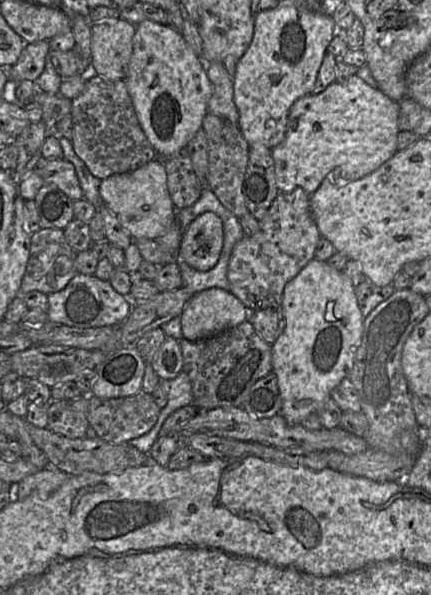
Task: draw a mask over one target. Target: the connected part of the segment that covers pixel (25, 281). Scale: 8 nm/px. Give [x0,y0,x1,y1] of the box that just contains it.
[20,229,77,295]

